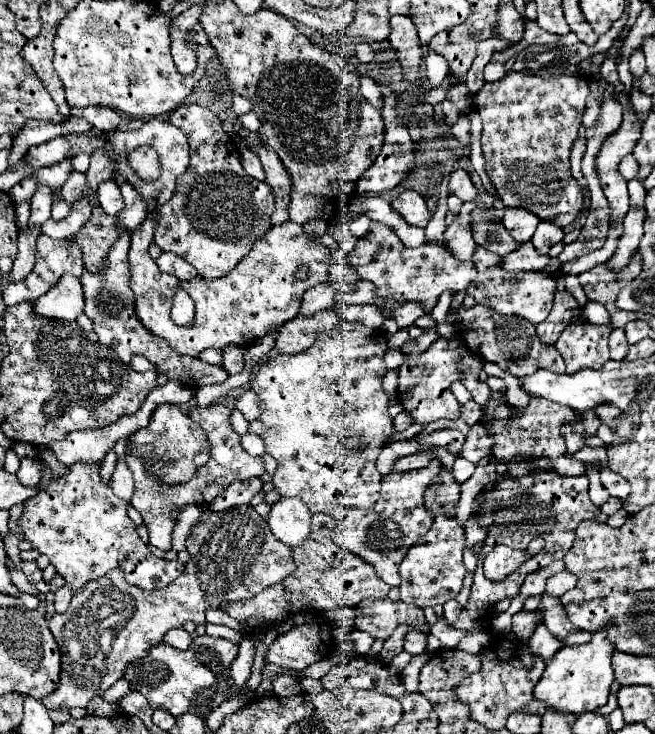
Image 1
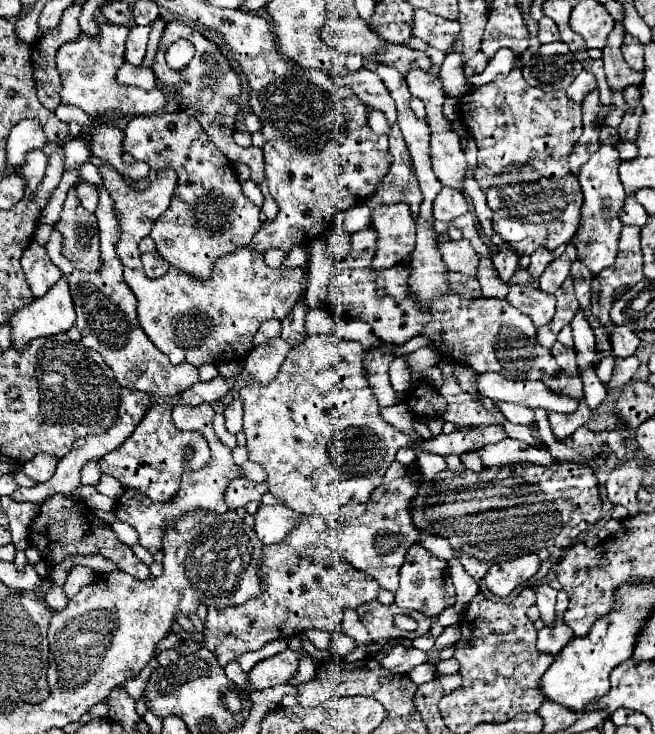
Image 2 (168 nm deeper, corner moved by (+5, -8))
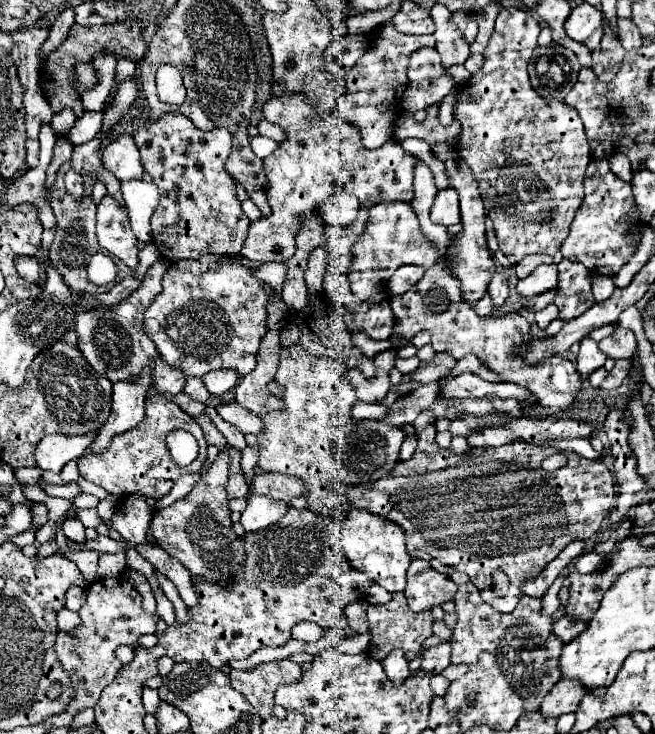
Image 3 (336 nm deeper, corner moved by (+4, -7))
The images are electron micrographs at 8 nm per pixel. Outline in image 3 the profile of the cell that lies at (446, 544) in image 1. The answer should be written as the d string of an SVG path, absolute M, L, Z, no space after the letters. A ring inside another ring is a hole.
M412 559L406 573L406 595L408 607L412 611L426 611L434 605L440 605L448 599L454 599L456 585L450 581L450 577L434 571L434 569L422 569L422 559Z

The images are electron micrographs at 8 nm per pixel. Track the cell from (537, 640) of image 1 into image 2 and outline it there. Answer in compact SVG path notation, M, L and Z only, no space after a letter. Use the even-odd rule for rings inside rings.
M557 614L557 624L553 628L543 628L539 630L539 636L537 636L537 648L539 652L545 652L545 654L551 654L551 656L557 656L565 646L567 642L573 638L573 632L567 624L563 624L563 616Z

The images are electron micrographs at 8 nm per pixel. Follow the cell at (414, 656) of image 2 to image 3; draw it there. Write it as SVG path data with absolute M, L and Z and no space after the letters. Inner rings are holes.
M394 649L384 661L382 661L382 667L388 675L388 679L396 685L404 683L408 677L410 677L410 671L408 671L408 661L404 657L404 651L400 649Z

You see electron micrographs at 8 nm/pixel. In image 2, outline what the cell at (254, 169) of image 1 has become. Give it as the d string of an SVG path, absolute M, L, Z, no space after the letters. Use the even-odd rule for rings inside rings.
M245 180L245 182L241 182L241 186L243 186L243 194L245 194L251 202L255 202L257 206L263 204L263 194L261 194L261 190L253 184L253 180Z

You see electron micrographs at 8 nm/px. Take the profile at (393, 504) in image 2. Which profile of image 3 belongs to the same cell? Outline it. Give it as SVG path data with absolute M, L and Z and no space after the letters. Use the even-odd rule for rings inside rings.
M350 509L348 519L344 523L344 529L342 529L340 543L342 543L342 547L350 559L350 565L356 571L366 573L374 583L382 585L390 593L404 591L410 555L404 547L404 531L396 523L390 523L382 517L368 513L368 511Z

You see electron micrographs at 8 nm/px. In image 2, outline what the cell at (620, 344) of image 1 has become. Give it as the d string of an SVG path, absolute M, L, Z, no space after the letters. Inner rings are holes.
M613 354L605 356L605 358L599 362L599 366L597 366L597 376L599 376L599 380L601 380L603 384L609 382L613 368L615 368L615 356L613 356Z

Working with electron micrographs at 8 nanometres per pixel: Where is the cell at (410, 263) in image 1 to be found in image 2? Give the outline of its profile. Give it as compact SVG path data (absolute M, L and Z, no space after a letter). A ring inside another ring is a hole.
M373 228L359 230L351 236L351 254L343 258L343 262L337 266L337 274L331 278L329 284L329 304L337 306L343 316L357 318L367 324L371 324L373 334L383 342L403 344L405 340L417 336L425 324L429 324L431 312L425 312L425 308L419 308L417 298L409 292L407 278L413 272L411 266L397 264L393 268L387 268L385 272L373 272L373 252L377 250L377 232Z

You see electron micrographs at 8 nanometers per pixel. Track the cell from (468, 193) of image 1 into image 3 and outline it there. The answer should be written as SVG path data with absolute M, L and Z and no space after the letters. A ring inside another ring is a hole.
M454 189L438 191L434 205L430 209L430 219L438 225L456 225L460 223L460 209L458 209L458 193Z

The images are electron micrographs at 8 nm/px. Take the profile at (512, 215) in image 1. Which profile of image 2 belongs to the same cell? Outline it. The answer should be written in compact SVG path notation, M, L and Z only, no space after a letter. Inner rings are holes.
M501 248L501 250L493 256L493 264L495 264L501 280L505 280L505 282L511 280L513 272L515 272L515 268L517 268L517 264L519 264L519 258L521 258L521 254L513 252L513 248Z

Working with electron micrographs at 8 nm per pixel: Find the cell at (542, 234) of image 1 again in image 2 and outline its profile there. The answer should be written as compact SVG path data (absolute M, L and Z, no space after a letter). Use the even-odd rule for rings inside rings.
M537 248L537 252L531 254L531 264L529 264L529 272L533 276L541 276L541 272L545 270L545 266L553 260L553 252L547 248Z

